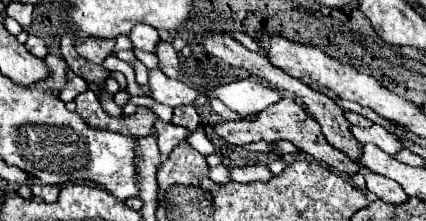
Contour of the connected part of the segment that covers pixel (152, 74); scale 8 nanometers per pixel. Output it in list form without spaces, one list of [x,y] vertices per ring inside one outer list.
[[[158,69],[148,71],[148,77],[150,77],[148,87],[150,87],[150,91],[152,91],[152,95],[158,103],[168,105],[174,109],[182,105],[190,105],[198,97],[196,89],[192,89],[190,85],[186,85],[178,79],[166,77]]]

